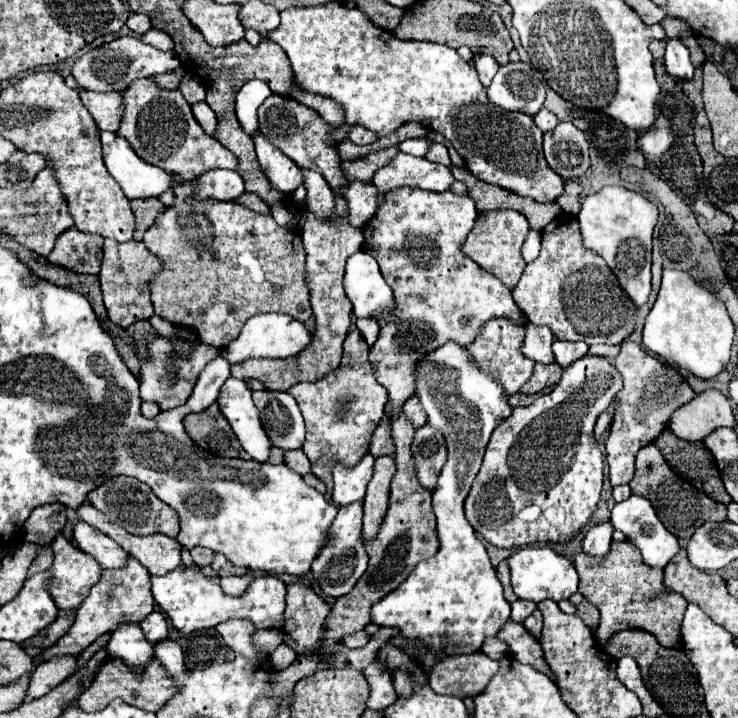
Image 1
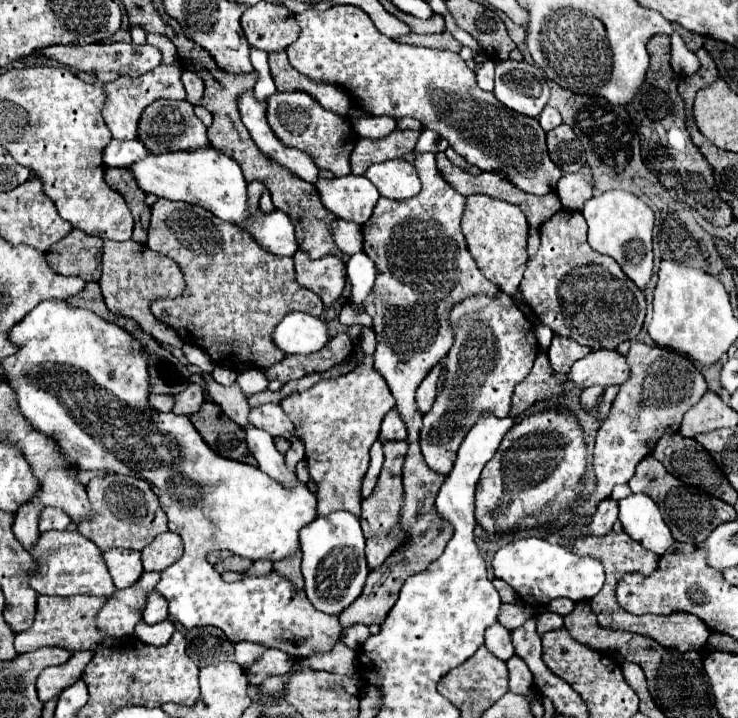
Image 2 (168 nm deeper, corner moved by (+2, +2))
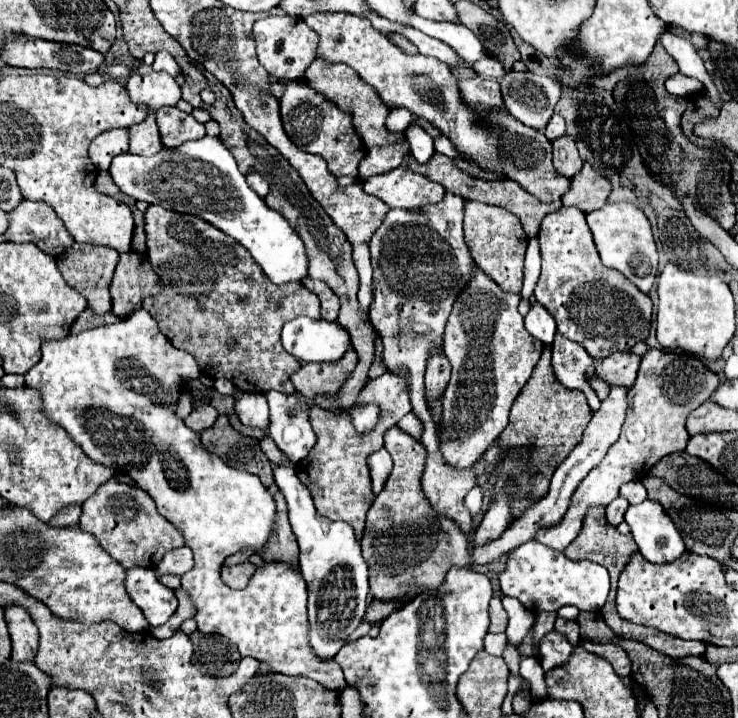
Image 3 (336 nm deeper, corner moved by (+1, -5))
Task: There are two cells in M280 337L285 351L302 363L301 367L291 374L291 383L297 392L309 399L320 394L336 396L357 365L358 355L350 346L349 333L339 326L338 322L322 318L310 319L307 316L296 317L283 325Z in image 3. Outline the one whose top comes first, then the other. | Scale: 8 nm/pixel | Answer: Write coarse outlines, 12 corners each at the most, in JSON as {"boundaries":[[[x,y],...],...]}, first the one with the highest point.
{"boundaries":[[[322,318],[283,325],[285,351],[300,363],[333,363],[347,330]],[[350,346],[333,363],[302,363],[291,374],[309,399],[334,397],[355,369]]]}

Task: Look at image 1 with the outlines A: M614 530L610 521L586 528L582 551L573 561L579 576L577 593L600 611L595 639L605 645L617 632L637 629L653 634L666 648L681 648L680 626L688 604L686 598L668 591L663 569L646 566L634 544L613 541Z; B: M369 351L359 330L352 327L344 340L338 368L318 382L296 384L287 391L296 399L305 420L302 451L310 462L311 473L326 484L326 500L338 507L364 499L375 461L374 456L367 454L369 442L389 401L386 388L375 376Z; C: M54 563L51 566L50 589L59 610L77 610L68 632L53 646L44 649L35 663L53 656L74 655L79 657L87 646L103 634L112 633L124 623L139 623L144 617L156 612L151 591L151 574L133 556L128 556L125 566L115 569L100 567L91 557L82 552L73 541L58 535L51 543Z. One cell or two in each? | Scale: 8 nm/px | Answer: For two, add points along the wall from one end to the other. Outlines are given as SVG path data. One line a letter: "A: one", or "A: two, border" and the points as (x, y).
A: two, border (612, 540), (608, 554), (602, 559), (595, 559), (585, 554), (583, 550)
B: two, border (366, 454), (351, 466), (340, 461), (332, 466), (332, 488), (329, 494), (331, 500)
C: two, border (103, 569), (89, 589), (77, 609)

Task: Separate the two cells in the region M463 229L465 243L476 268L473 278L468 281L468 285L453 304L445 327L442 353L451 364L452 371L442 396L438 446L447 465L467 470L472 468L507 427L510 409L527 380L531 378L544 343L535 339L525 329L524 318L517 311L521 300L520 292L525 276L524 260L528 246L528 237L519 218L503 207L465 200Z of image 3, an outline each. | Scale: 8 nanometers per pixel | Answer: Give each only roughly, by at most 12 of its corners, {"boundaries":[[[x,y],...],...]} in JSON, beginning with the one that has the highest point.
{"boundaries":[[[465,200],[476,268],[520,296],[528,237],[503,207]],[[480,268],[453,304],[438,446],[472,468],[544,343]]]}

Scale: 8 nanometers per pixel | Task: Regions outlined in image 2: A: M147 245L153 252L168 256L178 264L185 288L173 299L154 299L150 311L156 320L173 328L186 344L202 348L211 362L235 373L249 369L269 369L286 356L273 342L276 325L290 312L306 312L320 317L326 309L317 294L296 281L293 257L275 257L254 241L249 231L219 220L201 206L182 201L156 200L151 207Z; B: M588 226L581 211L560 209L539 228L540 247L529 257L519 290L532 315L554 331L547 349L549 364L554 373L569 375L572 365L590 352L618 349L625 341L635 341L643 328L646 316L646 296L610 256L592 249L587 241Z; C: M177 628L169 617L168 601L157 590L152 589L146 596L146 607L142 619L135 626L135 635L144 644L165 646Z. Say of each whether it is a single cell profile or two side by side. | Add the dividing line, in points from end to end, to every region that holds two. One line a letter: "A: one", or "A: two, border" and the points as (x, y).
A: one
B: two, border (554, 335), (571, 337), (592, 351)
C: two, border (168, 617), (166, 616), (160, 622), (151, 624), (142, 619)

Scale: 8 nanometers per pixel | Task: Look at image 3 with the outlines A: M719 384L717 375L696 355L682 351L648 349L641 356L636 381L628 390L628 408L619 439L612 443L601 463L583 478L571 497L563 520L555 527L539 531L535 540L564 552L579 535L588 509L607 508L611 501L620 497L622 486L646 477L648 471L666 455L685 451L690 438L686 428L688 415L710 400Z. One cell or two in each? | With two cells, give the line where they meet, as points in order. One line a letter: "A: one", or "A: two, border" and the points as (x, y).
A: one

